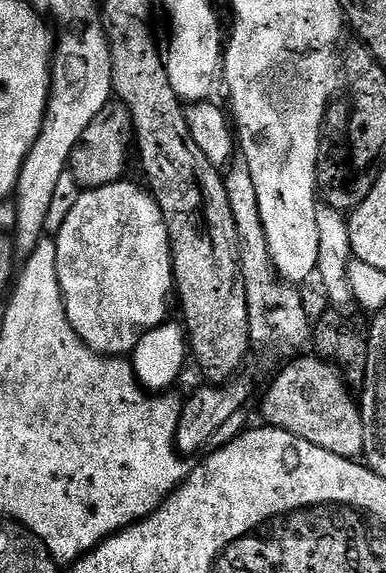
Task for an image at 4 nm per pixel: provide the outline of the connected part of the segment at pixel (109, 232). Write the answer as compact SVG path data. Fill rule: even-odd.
M119 181L117 183L110 183L106 187L96 187L93 189L86 189L81 192L77 196L75 204L72 205L71 212L68 213L66 218L64 219L63 227L59 229L56 234L56 238L54 239L54 244L56 245L56 273L58 274L58 285L59 289L62 291L62 301L64 303L64 309L66 310L66 316L68 317L68 321L72 325L72 329L79 335L83 341L90 346L90 348L100 355L109 355L111 357L126 357L133 352L134 347L138 342L141 341L142 336L148 334L153 327L160 327L163 323L167 322L168 316L166 315L170 311L170 299L172 303L172 296L175 294L176 288L174 285L174 261L172 258L172 252L170 250L170 230L166 227L166 219L162 216L162 210L158 207L158 202L154 200L153 194L145 186L137 187L134 183L125 183L125 181Z

